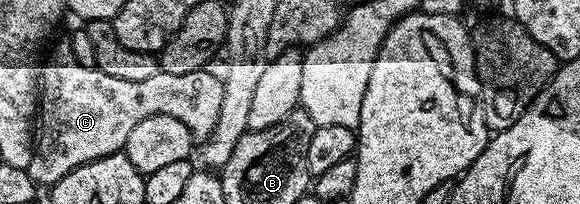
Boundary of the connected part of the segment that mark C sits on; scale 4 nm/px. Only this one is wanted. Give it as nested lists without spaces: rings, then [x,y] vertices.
[[[65,37],[61,39],[53,47],[53,56],[49,59],[46,67],[42,66],[39,71],[39,106],[37,126],[34,134],[34,146],[31,157],[31,163],[28,166],[27,173],[39,187],[52,187],[62,180],[67,173],[82,167],[92,159],[102,159],[103,156],[118,154],[127,141],[127,133],[131,133],[131,129],[135,129],[135,125],[139,125],[139,121],[147,121],[147,117],[152,115],[162,115],[163,117],[175,117],[175,121],[183,121],[183,125],[187,125],[187,129],[193,134],[194,140],[204,141],[208,139],[211,129],[215,129],[215,121],[219,121],[219,109],[223,106],[223,79],[220,74],[212,75],[212,70],[202,69],[195,73],[167,73],[158,69],[155,77],[146,77],[143,81],[119,81],[119,77],[107,77],[107,73],[96,70],[91,67],[79,65],[79,61],[75,61],[73,56],[72,38]]]

